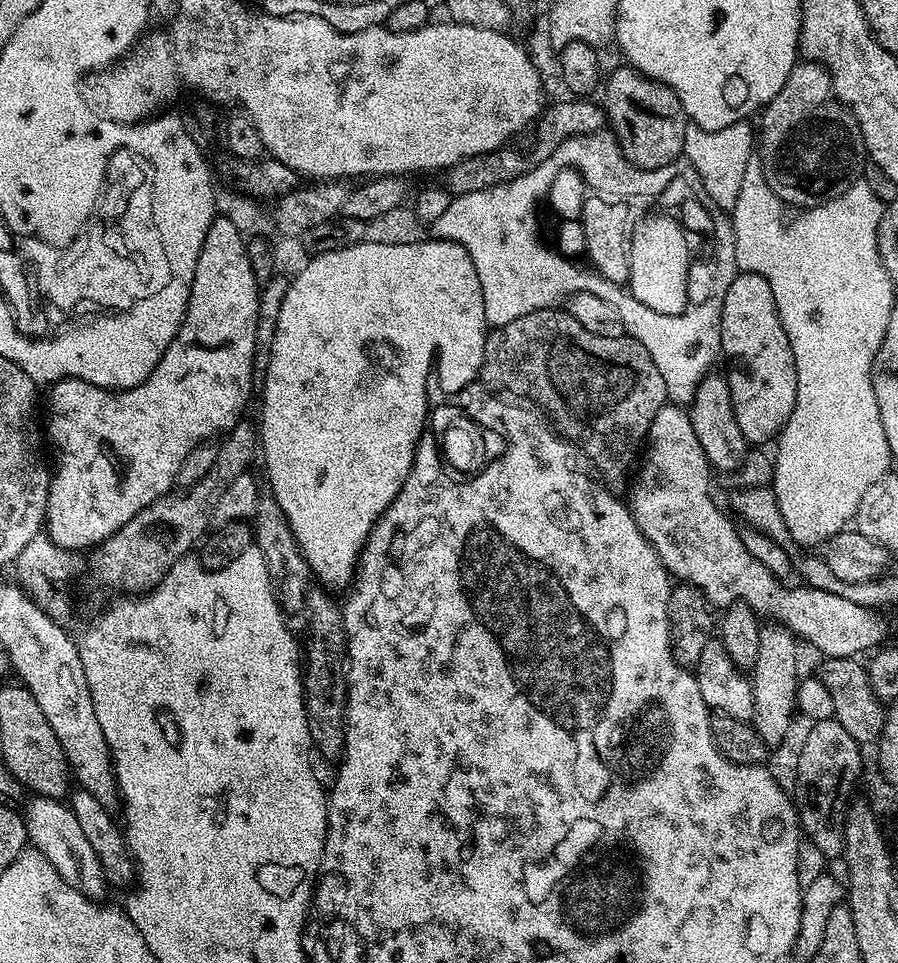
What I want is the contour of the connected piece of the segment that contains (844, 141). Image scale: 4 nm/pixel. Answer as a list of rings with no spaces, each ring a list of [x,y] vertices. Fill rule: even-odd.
[[[805,59],[795,64],[790,70],[790,78],[786,78],[786,86],[774,94],[771,102],[763,108],[759,120],[758,159],[764,177],[770,190],[774,190],[776,197],[789,209],[816,208],[842,194],[851,184],[857,183],[866,160],[864,140],[851,111],[832,95],[832,79],[821,64]]]

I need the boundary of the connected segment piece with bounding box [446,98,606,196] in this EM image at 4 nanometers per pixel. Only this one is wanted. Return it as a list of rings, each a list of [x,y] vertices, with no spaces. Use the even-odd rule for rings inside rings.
[[[567,99],[560,100],[557,104],[549,103],[541,111],[534,121],[534,128],[537,128],[540,133],[537,136],[525,135],[519,141],[519,143],[521,142],[520,148],[512,148],[513,146],[495,148],[492,152],[484,152],[480,156],[467,156],[465,160],[460,160],[457,164],[452,165],[446,172],[446,176],[448,176],[446,187],[449,193],[452,196],[461,196],[462,194],[474,194],[474,190],[492,188],[496,184],[508,184],[514,178],[518,178],[522,174],[534,170],[542,162],[546,162],[546,158],[554,155],[558,146],[562,146],[562,142],[575,136],[605,131],[606,113],[597,101],[595,104],[595,99]]]

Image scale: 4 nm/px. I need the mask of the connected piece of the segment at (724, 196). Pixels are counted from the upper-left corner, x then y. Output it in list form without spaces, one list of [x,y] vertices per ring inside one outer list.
[[[748,120],[734,122],[734,126],[726,126],[722,130],[706,130],[690,126],[684,139],[683,159],[698,170],[698,178],[702,186],[706,186],[706,194],[722,210],[731,210],[734,202],[738,202],[738,189],[742,186],[742,174],[746,174],[746,166],[754,158],[754,128]]]

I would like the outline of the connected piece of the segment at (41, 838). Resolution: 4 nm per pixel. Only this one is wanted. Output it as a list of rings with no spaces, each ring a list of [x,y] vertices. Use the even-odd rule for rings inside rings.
[[[49,796],[31,797],[25,808],[22,808],[24,825],[28,831],[28,843],[35,851],[40,852],[58,870],[58,874],[72,888],[79,888],[83,896],[97,902],[105,898],[104,891],[109,891],[110,885],[102,874],[102,862],[98,862],[98,854],[86,839],[86,833],[78,823],[78,818],[72,813],[67,803],[51,800]]]

